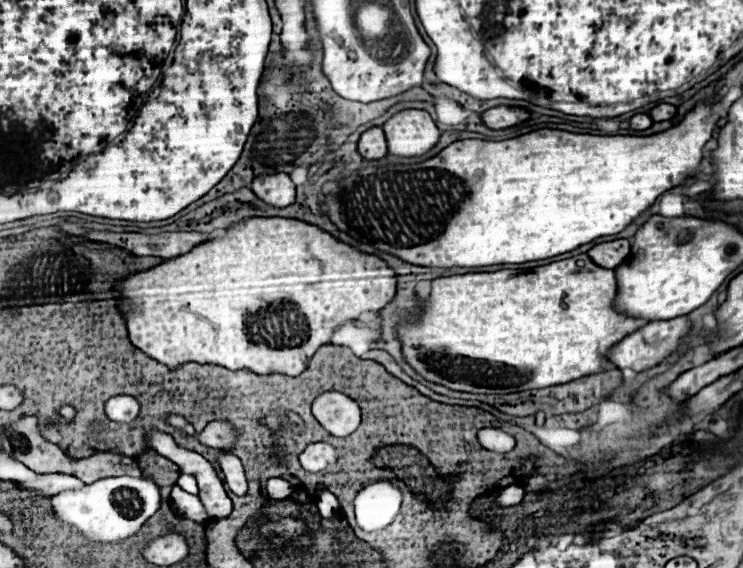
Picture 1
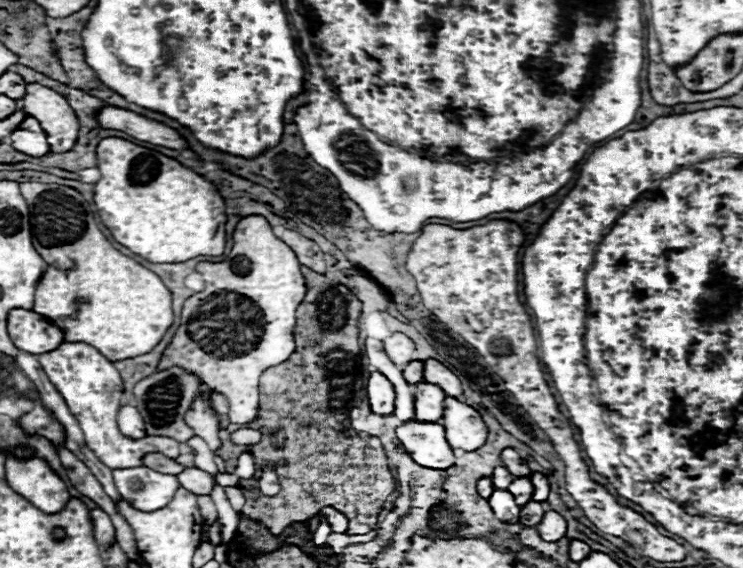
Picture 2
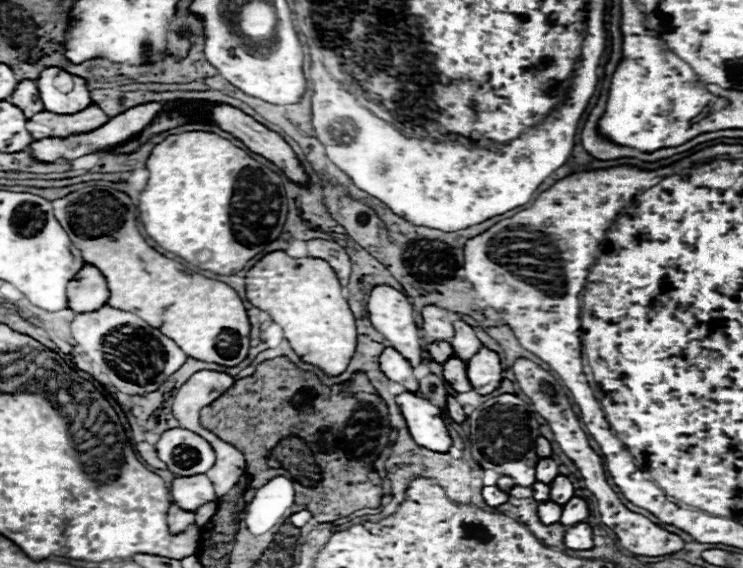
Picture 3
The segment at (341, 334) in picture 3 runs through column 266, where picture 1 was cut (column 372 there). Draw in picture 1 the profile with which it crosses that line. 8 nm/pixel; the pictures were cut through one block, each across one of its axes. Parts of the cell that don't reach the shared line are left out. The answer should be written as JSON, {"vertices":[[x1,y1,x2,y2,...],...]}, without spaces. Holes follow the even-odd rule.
{"vertices":[[256,218,256,220,242,220,240,224,230,226,226,236,208,240,184,256,170,258,164,264,150,268,148,272,128,276,128,280,122,280,116,288,122,292,122,296,118,298,118,302,120,302,118,308,120,308,122,316,126,318,130,342,156,362,162,362,170,368,176,368,184,362,198,362,198,364,224,366,228,370,248,368,256,374,280,372,286,376,298,376,306,370,306,364,314,356,314,352,320,346,330,342,336,328,340,328,344,322,358,320,360,314,364,314,364,312,380,312,390,300,394,300,394,296,396,296,396,272,382,258,378,258,374,254,364,254,358,248,340,242,338,238,334,238,332,234,328,234,326,230,322,230,314,224,306,224,306,222,292,220,292,218,268,218,268,220]]}

